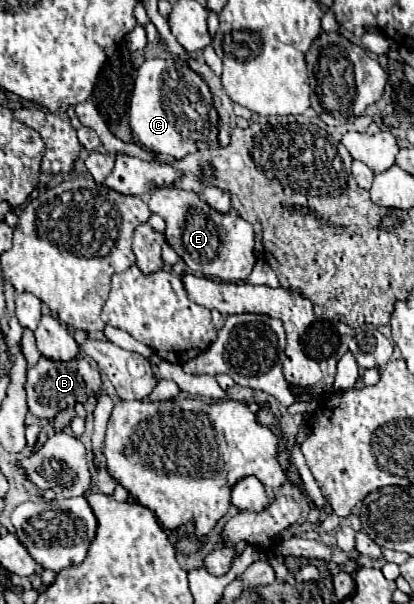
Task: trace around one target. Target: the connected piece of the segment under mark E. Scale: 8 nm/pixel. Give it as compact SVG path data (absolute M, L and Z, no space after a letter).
M172 186L158 188L150 202L150 210L166 220L166 242L186 262L196 276L218 278L222 282L246 280L256 264L252 224L240 216L214 212L194 192L184 192Z

